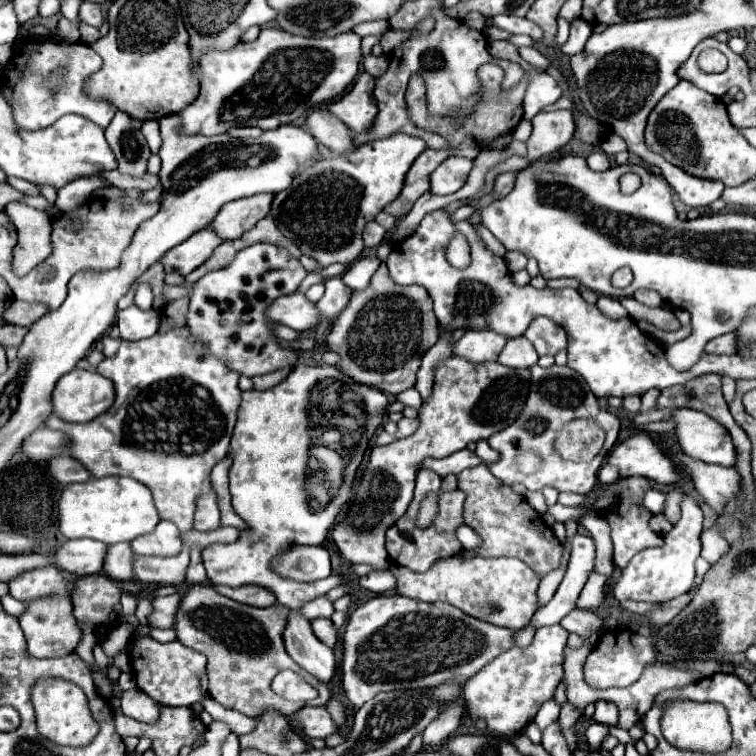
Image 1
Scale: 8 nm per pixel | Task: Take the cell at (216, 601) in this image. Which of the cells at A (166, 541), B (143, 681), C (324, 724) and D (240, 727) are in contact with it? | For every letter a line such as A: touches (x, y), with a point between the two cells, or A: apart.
A: apart
B: touches (195, 650)
C: touches (307, 706)
D: touches (232, 708)

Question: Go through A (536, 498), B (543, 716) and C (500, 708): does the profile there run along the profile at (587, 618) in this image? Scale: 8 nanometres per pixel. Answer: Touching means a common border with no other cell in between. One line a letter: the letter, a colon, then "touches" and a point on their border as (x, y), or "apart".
A: apart
B: apart
C: touches (563, 627)

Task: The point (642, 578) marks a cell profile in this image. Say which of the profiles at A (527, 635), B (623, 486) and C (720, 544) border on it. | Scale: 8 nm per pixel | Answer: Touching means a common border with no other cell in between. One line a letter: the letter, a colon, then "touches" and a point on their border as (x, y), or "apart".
A: apart
B: touches (643, 549)
C: touches (700, 542)

